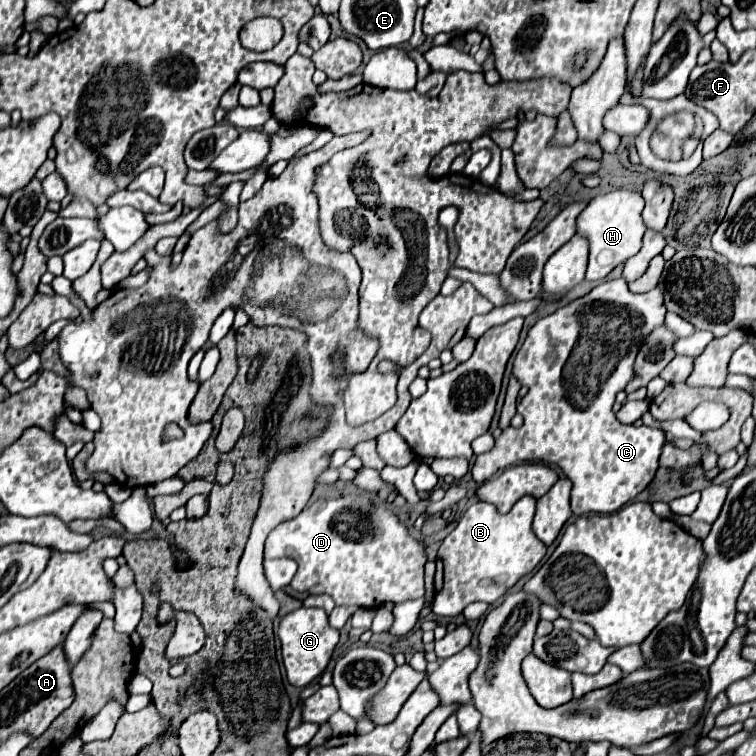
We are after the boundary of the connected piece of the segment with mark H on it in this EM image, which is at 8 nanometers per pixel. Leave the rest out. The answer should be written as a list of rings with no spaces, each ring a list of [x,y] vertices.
[[[618,189],[606,195],[598,195],[590,201],[590,205],[580,213],[578,233],[584,233],[590,241],[590,261],[586,279],[598,281],[604,279],[616,265],[624,263],[632,255],[636,255],[642,247],[642,237],[646,233],[646,225],[640,217],[644,209],[644,199],[636,191]]]

